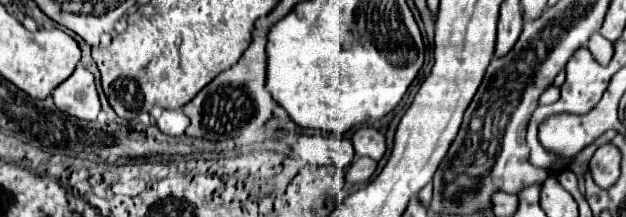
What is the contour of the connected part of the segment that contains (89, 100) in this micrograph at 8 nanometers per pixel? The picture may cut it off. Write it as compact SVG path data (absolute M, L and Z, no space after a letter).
M83 65L53 91L53 101L61 111L83 121L95 121L101 111L93 75Z

